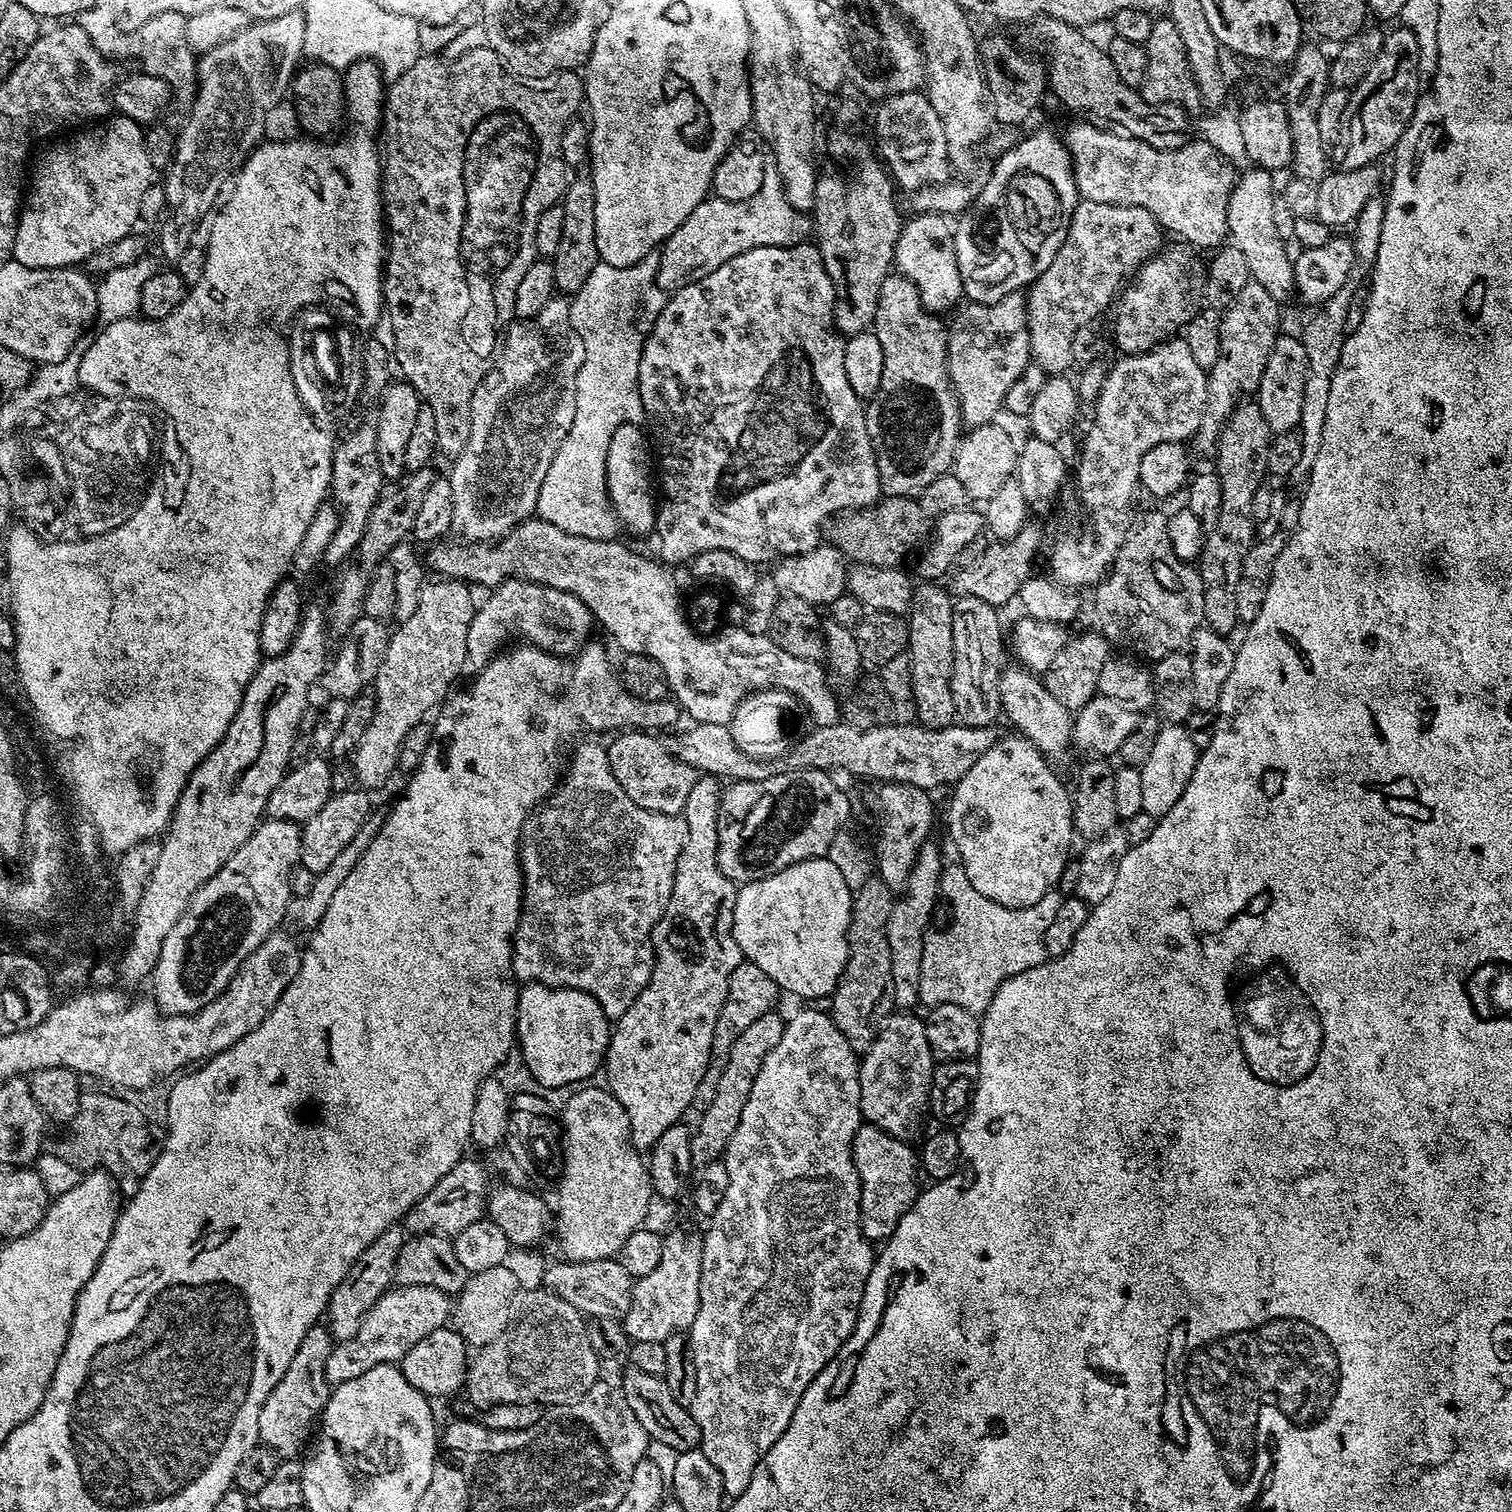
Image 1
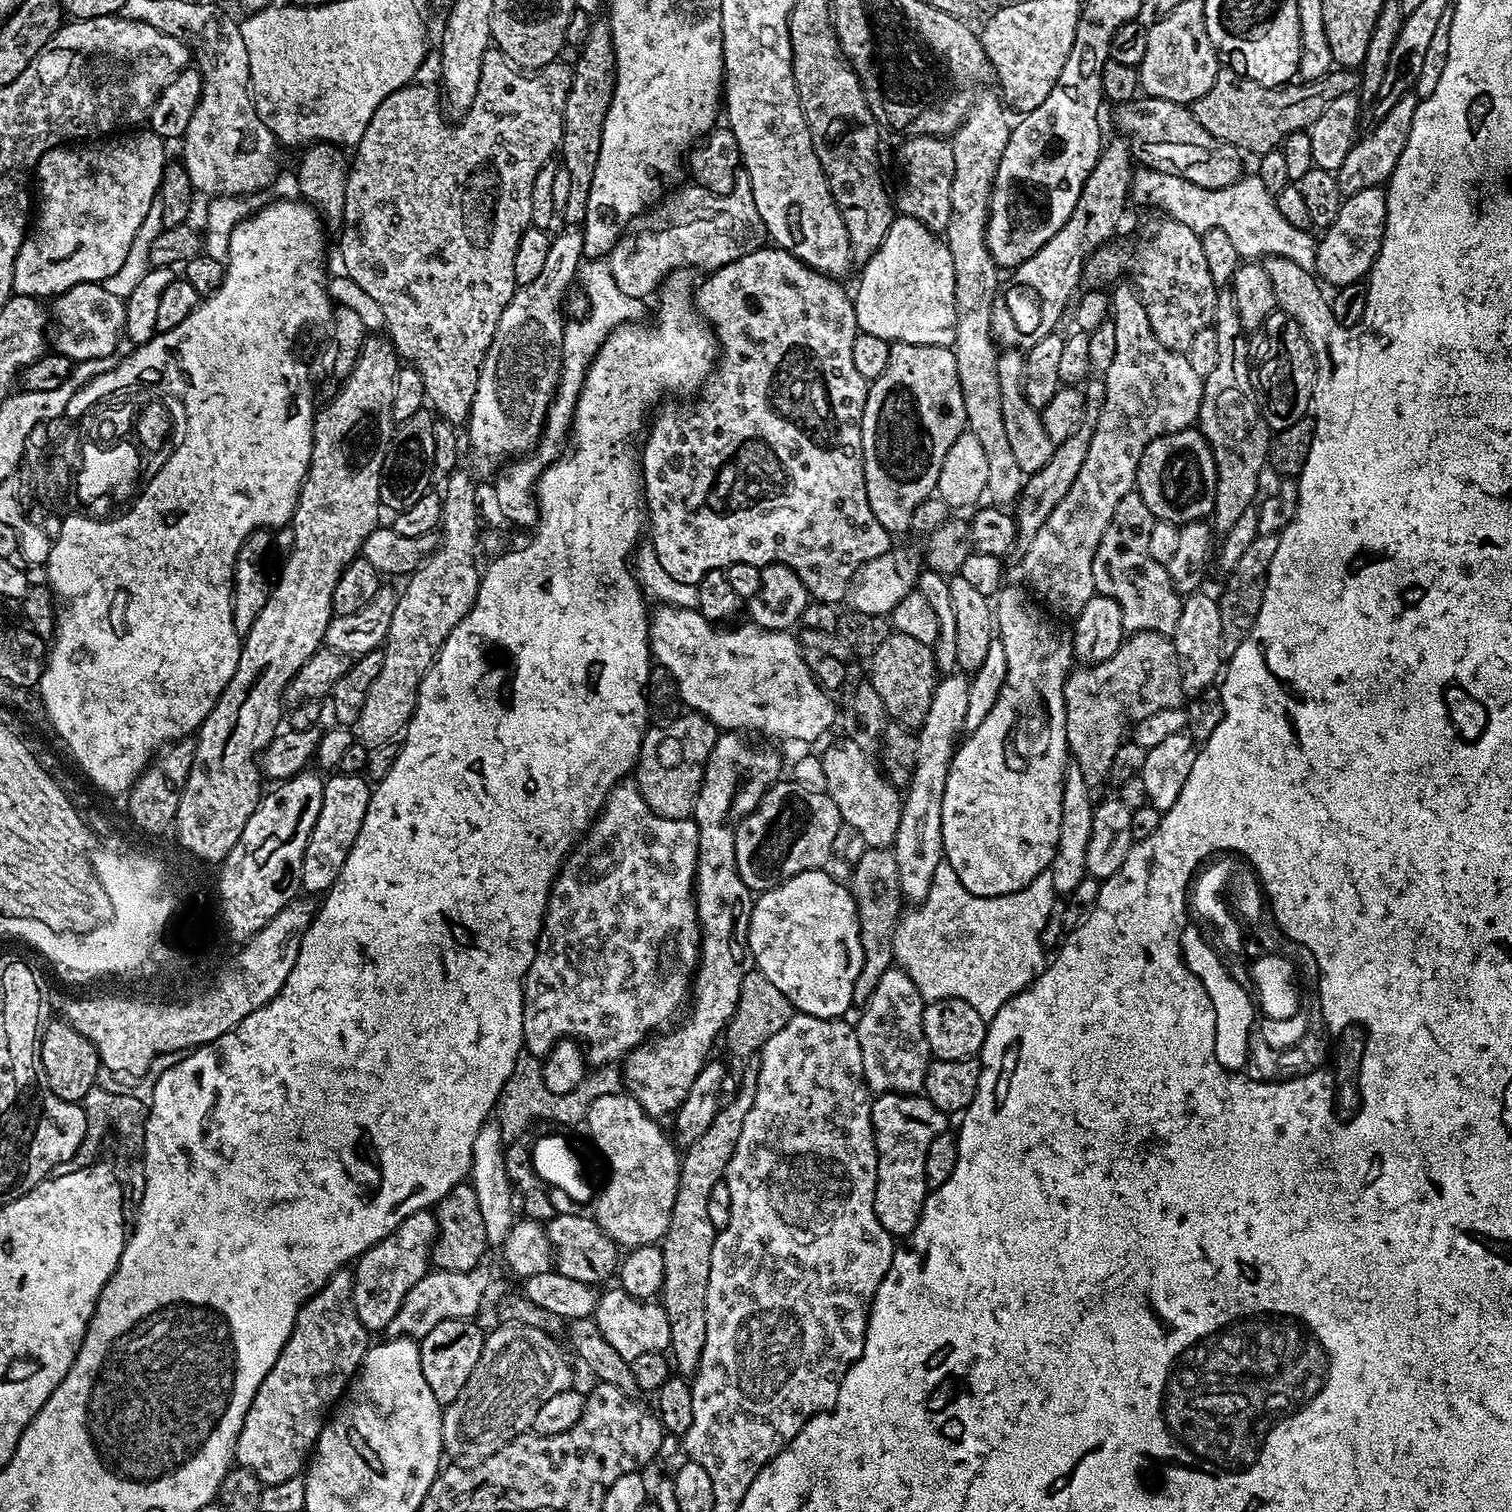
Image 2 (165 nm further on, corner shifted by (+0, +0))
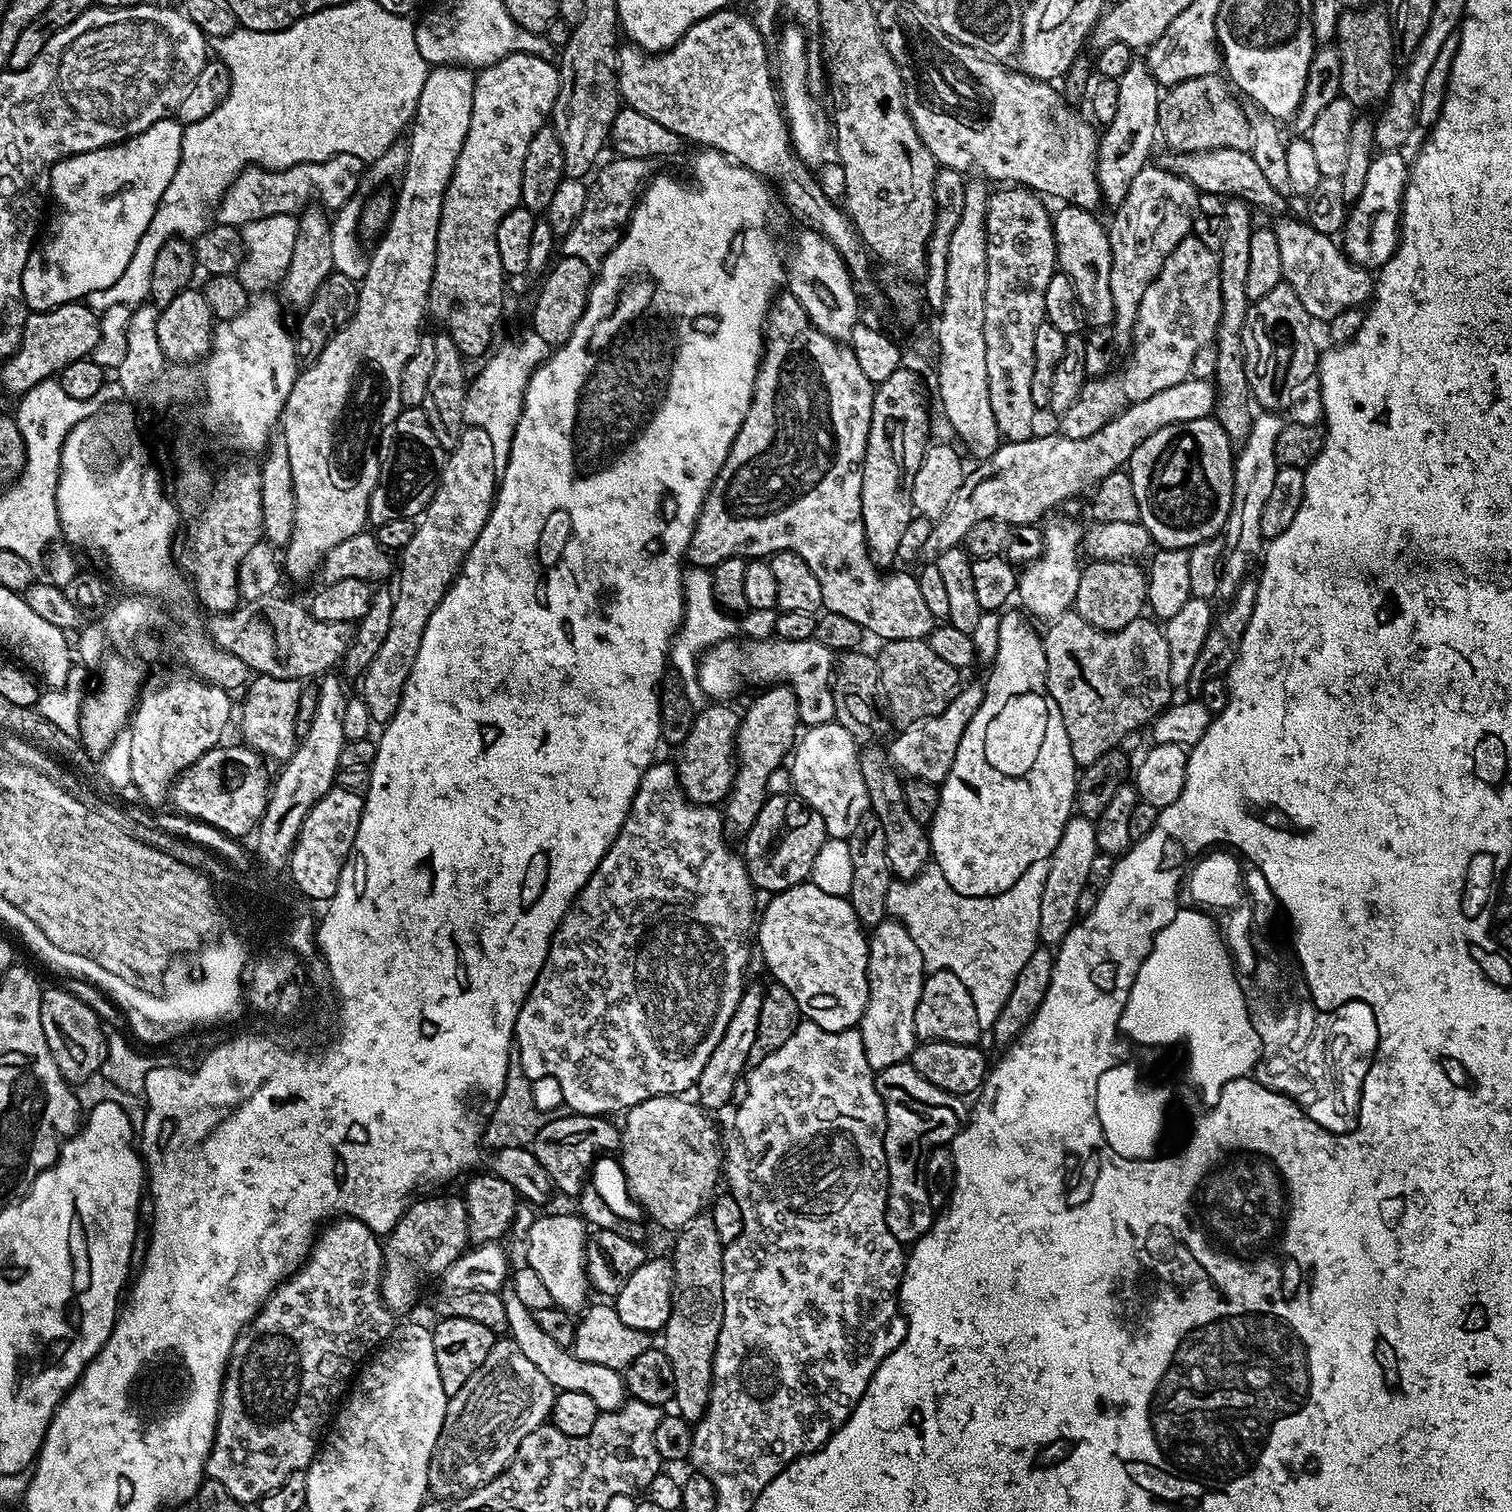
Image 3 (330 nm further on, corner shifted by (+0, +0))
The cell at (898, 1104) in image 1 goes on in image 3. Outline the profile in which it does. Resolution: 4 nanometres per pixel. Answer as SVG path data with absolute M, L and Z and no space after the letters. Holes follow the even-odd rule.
M886 918L868 936L868 1005L858 1030L866 1050L866 1062L874 1070L903 1064L918 1043L914 1030L914 1010L922 994L926 969L914 938L898 920Z

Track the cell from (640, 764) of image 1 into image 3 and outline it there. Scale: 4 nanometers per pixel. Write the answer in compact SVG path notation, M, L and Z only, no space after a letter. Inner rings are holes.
M708 702L696 713L694 726L690 726L690 734L675 749L676 760L674 767L676 777L680 783L680 789L684 792L684 799L697 806L716 806L727 797L732 788L734 775L734 749L736 746L736 731L740 725L741 713L732 709L728 702Z

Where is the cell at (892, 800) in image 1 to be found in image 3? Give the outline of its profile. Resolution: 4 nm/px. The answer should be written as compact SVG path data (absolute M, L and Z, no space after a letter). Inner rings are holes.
M838 722L814 724L799 737L790 756L795 795L808 807L822 814L829 837L847 840L864 816L869 815L866 782L862 782L860 748L855 738Z

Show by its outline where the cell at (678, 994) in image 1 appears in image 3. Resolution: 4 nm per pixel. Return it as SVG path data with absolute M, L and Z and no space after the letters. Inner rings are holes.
M768 686L761 696L752 700L748 709L743 709L740 725L736 731L734 749L734 775L732 788L722 804L724 827L729 833L746 834L758 818L769 793L767 780L789 759L798 739L798 702L796 695L787 686Z

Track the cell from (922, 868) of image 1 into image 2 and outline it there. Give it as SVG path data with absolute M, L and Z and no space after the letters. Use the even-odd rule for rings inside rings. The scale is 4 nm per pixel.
M948 674L937 683L934 698L930 702L930 710L926 710L926 718L916 736L918 762L914 766L914 778L908 783L902 796L898 834L894 845L900 895L905 901L919 902L926 898L930 882L934 878L934 870L938 870L938 866L944 860L942 794L946 794L948 771L958 741L965 731L964 719L971 688L969 681L967 675Z

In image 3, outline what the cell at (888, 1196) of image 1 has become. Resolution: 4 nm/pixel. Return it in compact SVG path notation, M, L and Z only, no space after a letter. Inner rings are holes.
M911 1062L895 1064L875 1073L878 1098L884 1103L884 1149L888 1167L886 1226L901 1246L911 1246L931 1230L934 1209L926 1194L924 1163L935 1148L951 1145L970 1116L961 1097L938 1090L934 1082L926 1082Z

